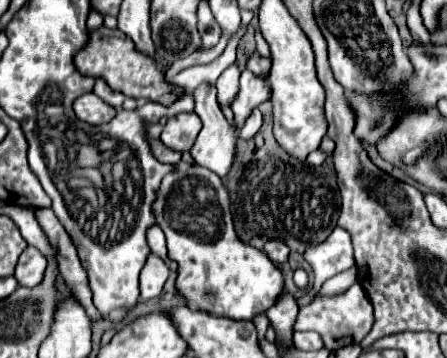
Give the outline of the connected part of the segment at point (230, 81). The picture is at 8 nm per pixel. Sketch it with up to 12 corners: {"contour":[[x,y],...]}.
{"contour":[[226,68],[216,80],[220,106],[230,106],[238,94],[238,68]]}

